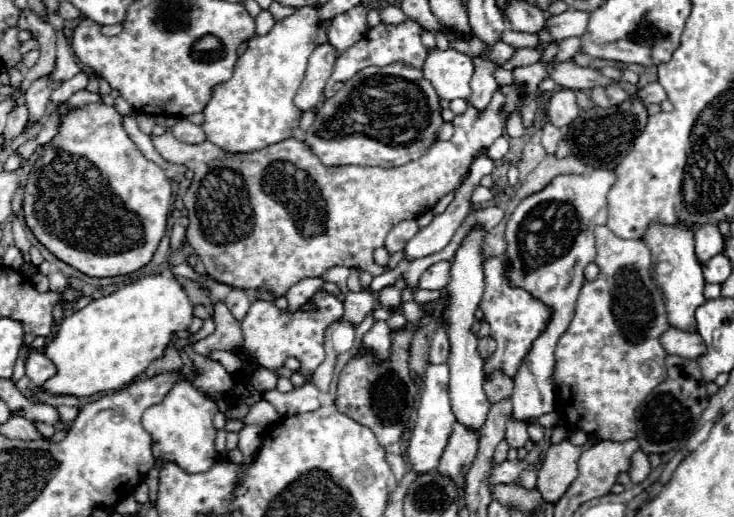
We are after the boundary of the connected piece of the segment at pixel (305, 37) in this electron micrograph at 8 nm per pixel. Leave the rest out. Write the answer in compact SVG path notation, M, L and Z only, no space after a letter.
M303 6L303 8L297 8L295 14L283 18L281 22L275 22L275 26L271 28L269 34L249 38L249 46L247 46L245 54L237 60L231 80L227 80L227 84L219 84L219 88L215 88L215 96L209 100L207 108L203 110L203 114L205 114L203 130L205 130L209 142L217 144L225 152L253 152L253 150L261 150L271 144L283 142L297 134L303 112L293 104L293 98L305 78L307 58L311 56L311 52L317 46L317 42L315 42L317 30L319 30L317 8Z

